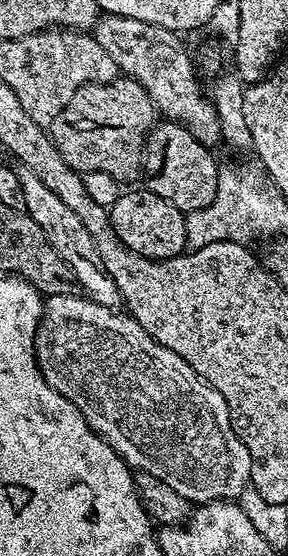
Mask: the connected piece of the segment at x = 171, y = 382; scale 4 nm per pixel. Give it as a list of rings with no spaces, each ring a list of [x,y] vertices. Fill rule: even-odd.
[[[83,294],[46,297],[43,302],[43,317],[39,319],[39,328],[35,331],[35,361],[39,364],[39,373],[43,375],[45,382],[49,382],[49,386],[53,386],[53,390],[57,390],[57,394],[61,394],[61,398],[69,398],[69,402],[73,402],[73,406],[81,410],[85,422],[89,422],[95,433],[105,442],[109,442],[109,446],[113,446],[117,455],[135,472],[148,472],[153,474],[153,478],[161,478],[165,486],[173,486],[173,490],[181,494],[181,498],[191,501],[195,506],[209,504],[212,500],[234,501],[242,494],[243,488],[250,485],[251,455],[231,427],[231,411],[227,409],[225,398],[221,398],[221,394],[212,384],[202,380],[193,370],[193,366],[173,354],[173,350],[158,344],[130,314],[118,316],[117,313],[119,312],[114,307],[99,305]]]

